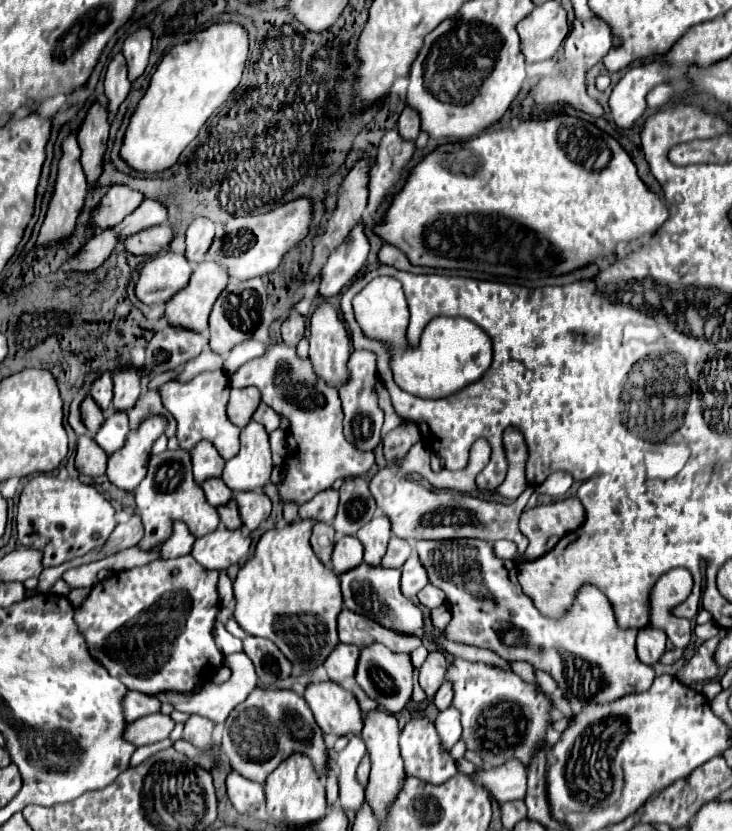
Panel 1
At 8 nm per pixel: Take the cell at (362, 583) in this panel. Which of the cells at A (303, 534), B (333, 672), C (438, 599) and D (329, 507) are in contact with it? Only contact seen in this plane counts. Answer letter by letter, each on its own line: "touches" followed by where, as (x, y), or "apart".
A: touches (340, 591)
B: apart
C: touches (420, 604)
D: apart

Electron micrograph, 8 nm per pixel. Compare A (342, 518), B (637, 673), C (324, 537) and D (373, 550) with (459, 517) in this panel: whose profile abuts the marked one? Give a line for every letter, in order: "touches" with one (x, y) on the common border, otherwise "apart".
A: touches (373, 497)
B: touches (456, 538)
C: apart
D: touches (389, 521)

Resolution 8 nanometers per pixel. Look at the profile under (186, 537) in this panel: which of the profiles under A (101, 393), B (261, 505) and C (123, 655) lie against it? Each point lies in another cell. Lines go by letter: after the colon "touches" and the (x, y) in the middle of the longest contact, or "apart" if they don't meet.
A: apart
B: apart
C: touches (175, 557)

